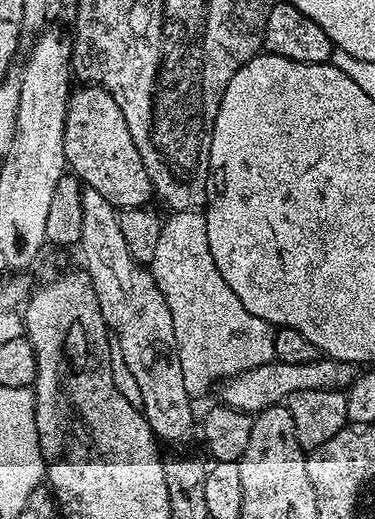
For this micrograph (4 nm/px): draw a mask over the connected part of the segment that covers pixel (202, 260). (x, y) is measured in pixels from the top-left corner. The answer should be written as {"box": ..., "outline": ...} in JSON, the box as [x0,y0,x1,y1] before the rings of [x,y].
{"box":[149,211,274,399],"outline":[[[177,211],[168,217],[149,270],[171,311],[185,387],[193,399],[199,399],[213,385],[272,362],[274,330],[262,318],[247,312],[219,273],[210,253],[204,212]]]}

